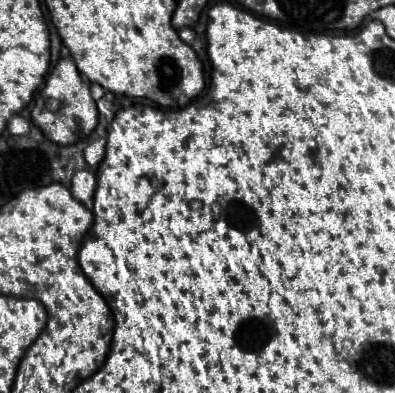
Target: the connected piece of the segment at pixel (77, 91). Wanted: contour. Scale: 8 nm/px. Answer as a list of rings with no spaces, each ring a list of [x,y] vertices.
[[[61,58],[53,72],[49,74],[39,98],[35,100],[35,106],[31,110],[33,122],[53,140],[55,144],[75,144],[83,138],[87,138],[99,120],[97,104],[91,98],[89,84],[81,78],[75,62],[71,58]]]

